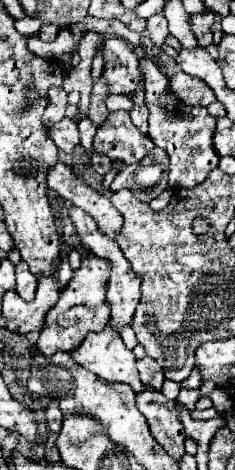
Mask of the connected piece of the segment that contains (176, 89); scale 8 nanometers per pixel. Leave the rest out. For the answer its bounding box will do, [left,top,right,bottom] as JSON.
[170,71,216,108]

